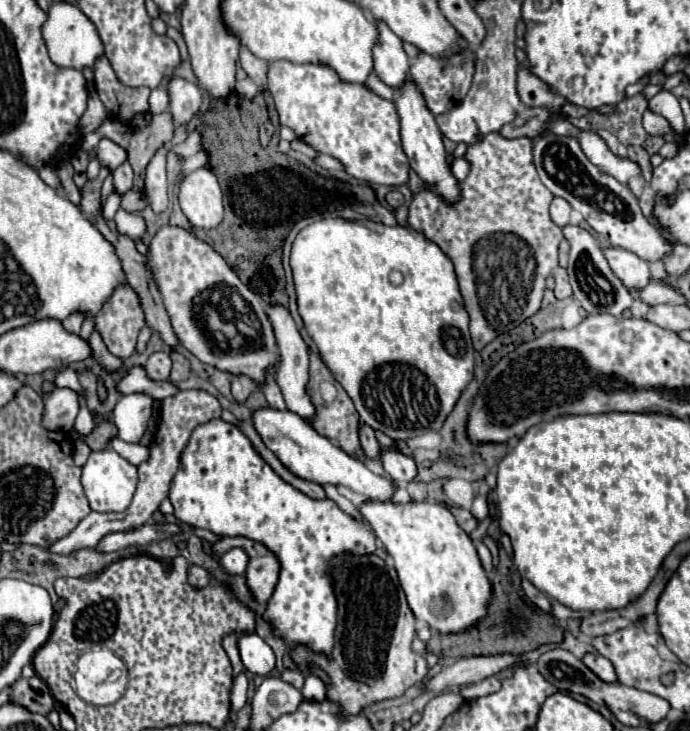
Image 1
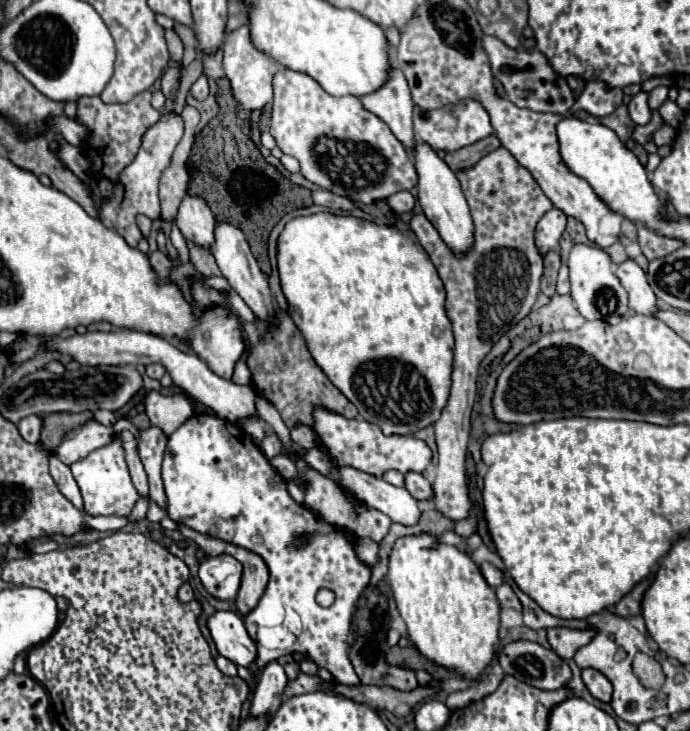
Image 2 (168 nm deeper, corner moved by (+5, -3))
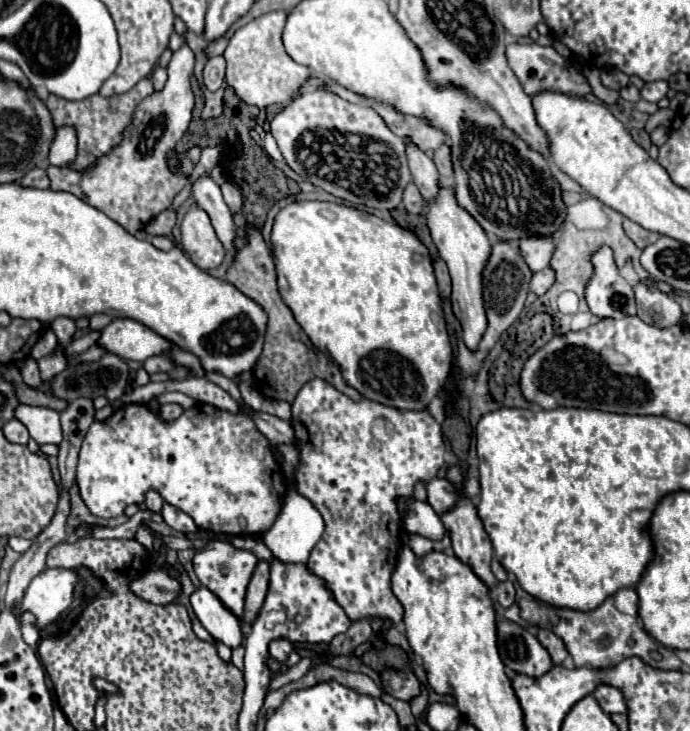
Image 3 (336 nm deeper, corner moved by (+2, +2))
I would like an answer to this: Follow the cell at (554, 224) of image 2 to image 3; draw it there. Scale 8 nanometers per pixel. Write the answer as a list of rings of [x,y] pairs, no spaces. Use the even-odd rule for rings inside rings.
[[[531,236],[521,238],[517,244],[523,260],[527,262],[531,272],[539,272],[549,266],[553,254],[553,238],[551,236]]]

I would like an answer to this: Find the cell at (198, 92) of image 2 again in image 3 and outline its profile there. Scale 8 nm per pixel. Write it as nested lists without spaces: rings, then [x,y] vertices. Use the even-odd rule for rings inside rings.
[[[211,56],[203,70],[203,82],[209,90],[217,90],[223,84],[225,78],[225,58],[223,56]]]

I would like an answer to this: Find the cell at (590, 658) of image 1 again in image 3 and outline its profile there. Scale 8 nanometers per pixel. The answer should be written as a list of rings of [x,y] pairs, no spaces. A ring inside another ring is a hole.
[[[599,686],[593,692],[593,696],[607,714],[625,714],[627,712],[627,704],[625,704],[623,694],[613,686]]]

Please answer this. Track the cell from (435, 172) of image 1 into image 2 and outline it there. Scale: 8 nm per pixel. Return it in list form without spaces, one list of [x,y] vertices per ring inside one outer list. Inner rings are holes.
[[[416,141],[412,149],[414,167],[418,173],[418,201],[422,205],[424,215],[436,225],[444,241],[450,249],[456,249],[456,253],[466,253],[472,245],[472,217],[468,211],[468,203],[464,199],[464,193],[460,189],[460,183],[454,175],[454,171],[438,157],[438,153],[424,141]]]

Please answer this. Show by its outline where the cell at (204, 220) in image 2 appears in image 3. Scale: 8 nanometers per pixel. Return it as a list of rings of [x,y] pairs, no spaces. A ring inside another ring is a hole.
[[[191,206],[183,216],[181,244],[191,262],[203,270],[217,268],[227,254],[211,226],[209,216],[199,206]]]

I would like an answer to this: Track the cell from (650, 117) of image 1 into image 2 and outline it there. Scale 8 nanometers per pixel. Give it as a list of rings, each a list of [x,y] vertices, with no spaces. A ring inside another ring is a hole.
[[[646,91],[636,93],[628,105],[628,111],[636,125],[648,125],[652,119],[652,111],[648,107],[648,93]]]

